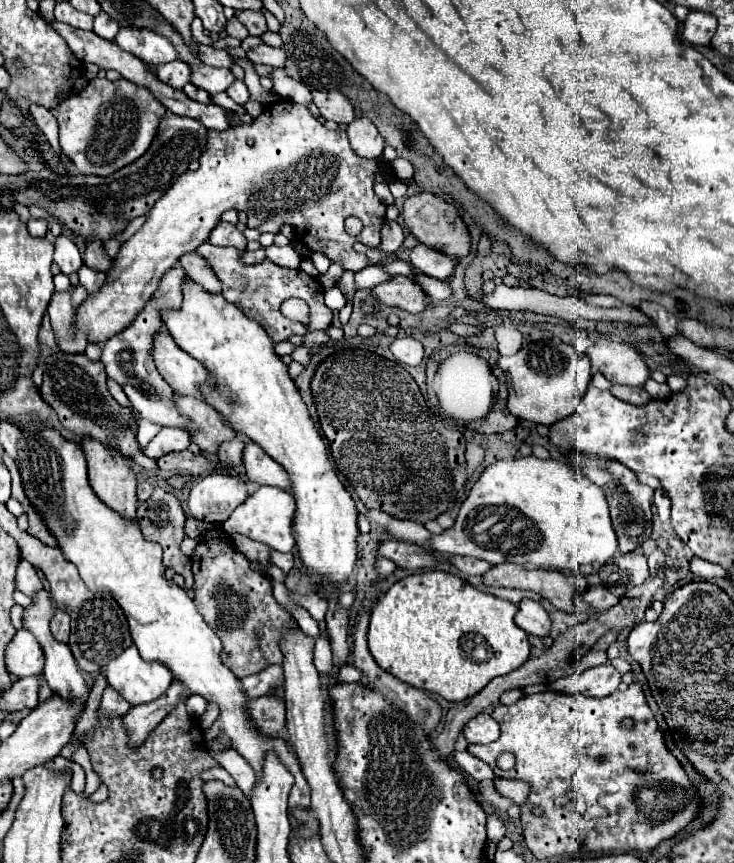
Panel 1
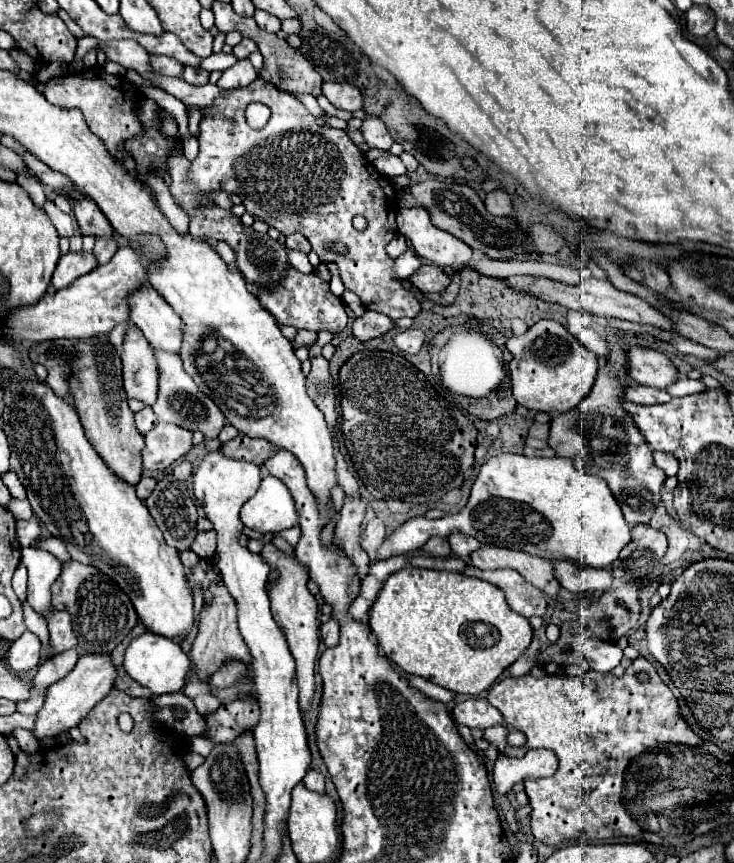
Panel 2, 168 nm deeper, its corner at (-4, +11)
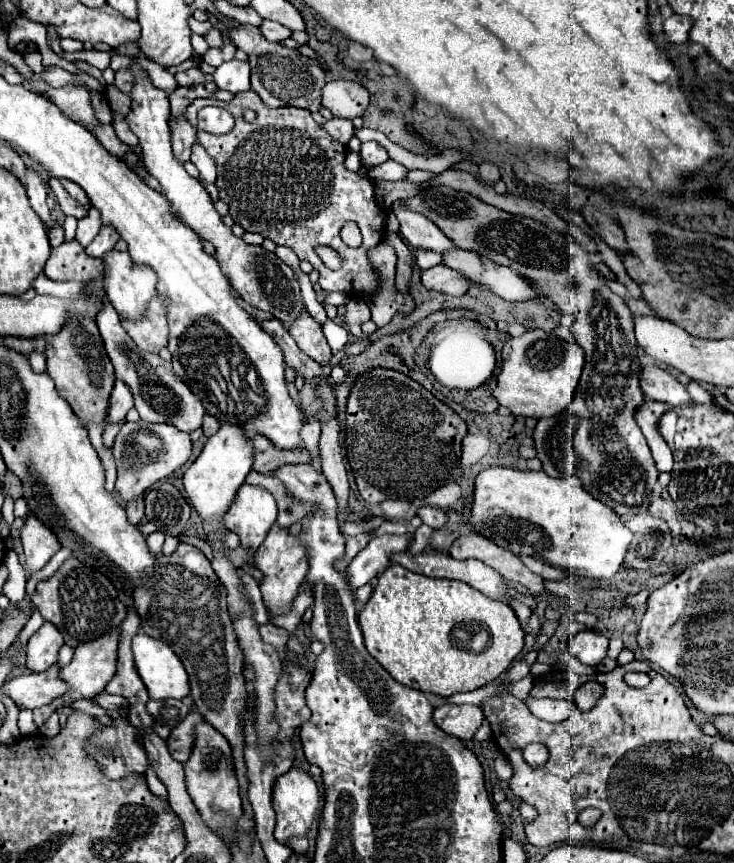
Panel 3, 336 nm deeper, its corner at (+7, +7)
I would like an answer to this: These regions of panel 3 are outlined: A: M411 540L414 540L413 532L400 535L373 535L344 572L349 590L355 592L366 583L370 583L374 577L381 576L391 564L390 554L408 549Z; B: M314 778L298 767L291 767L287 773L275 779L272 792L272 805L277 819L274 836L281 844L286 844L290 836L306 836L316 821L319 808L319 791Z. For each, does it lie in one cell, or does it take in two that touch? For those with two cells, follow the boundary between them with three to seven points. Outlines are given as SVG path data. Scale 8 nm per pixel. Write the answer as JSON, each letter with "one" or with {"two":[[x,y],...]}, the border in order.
{"A":"one","B":"one"}

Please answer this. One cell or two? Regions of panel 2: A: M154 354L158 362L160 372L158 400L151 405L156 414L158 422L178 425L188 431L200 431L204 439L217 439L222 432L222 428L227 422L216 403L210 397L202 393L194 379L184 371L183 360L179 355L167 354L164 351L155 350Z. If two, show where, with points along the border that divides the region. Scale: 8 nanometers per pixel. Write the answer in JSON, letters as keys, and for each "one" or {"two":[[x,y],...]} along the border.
{"A":"one"}

